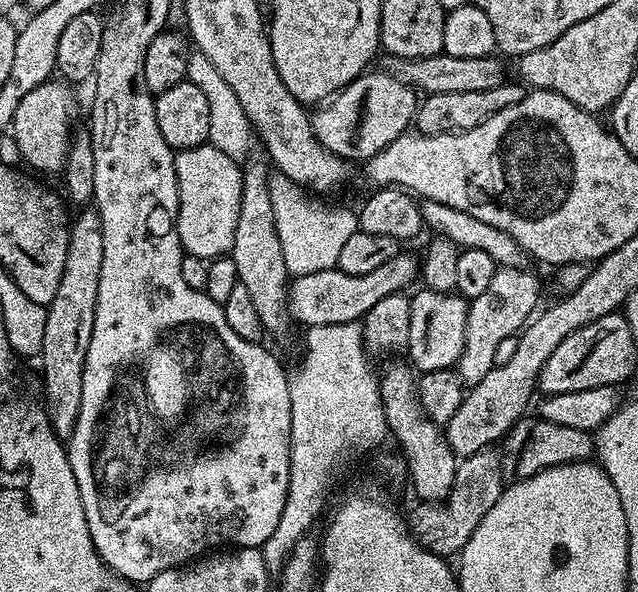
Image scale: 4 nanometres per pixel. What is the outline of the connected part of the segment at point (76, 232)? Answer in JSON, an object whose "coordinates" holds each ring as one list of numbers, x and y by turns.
{"coordinates":[[95,208,81,210,82,216,75,218,71,224,68,252,65,255,64,272,59,289,52,303,46,306,44,319,44,347,40,354,42,361,42,389,46,392,44,408,48,415,54,434,69,439,76,427,76,415,80,415,80,391,84,388,84,359,88,359,88,343,92,340,92,323,96,323,96,294,100,292,101,264,104,261,103,229]]}

